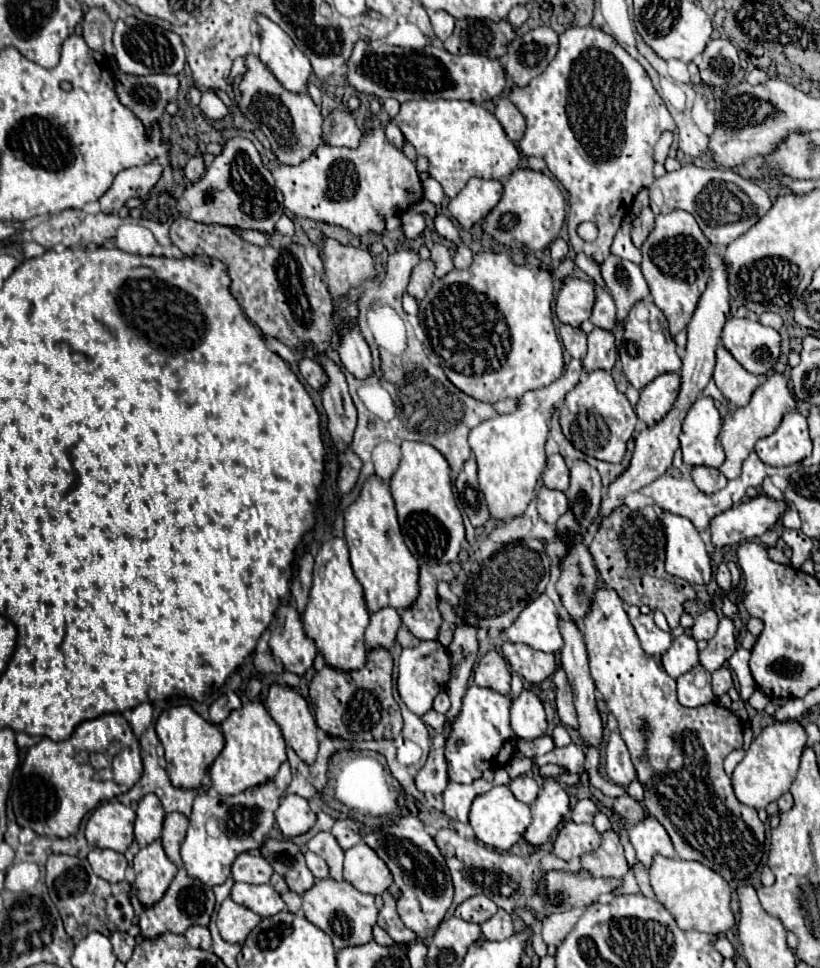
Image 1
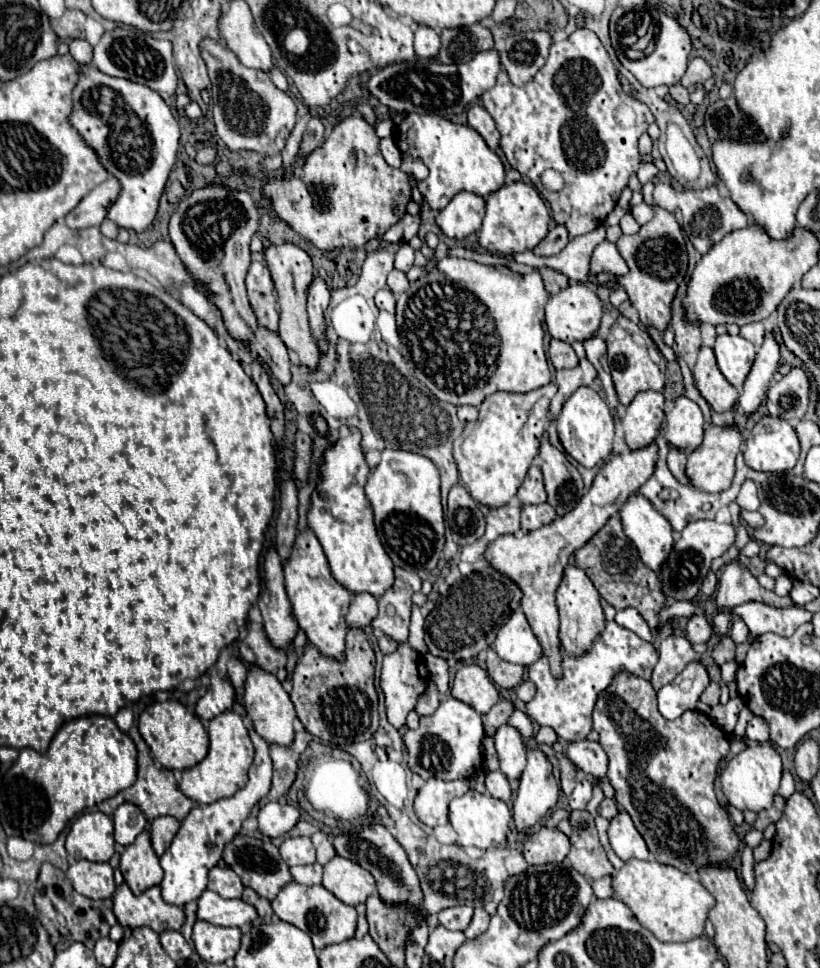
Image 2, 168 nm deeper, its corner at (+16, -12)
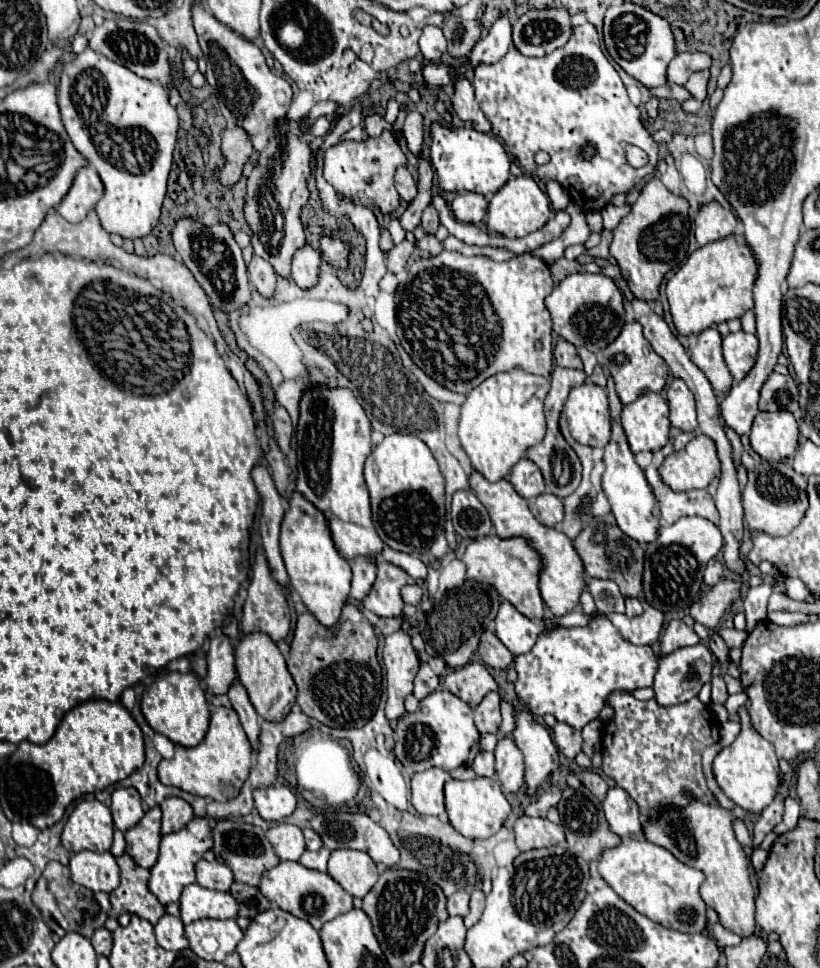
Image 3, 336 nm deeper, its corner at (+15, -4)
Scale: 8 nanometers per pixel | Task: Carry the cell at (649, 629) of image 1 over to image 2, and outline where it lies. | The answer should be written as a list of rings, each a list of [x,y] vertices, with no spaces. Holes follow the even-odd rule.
[[[608,622],[604,632],[592,642],[592,646],[582,656],[570,656],[560,648],[562,658],[562,676],[556,678],[550,672],[550,662],[546,656],[540,656],[534,664],[528,666],[526,678],[534,682],[536,696],[526,704],[526,714],[540,726],[552,726],[556,734],[566,742],[584,740],[592,730],[592,710],[598,696],[614,682],[620,672],[650,680],[652,668],[656,666],[658,654],[654,646],[634,632]]]

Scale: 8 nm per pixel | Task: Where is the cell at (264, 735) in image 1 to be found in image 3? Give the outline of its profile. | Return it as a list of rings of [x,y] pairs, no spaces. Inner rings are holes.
[[[217,706],[211,712],[211,724],[209,724],[209,732],[205,734],[205,740],[197,748],[177,746],[173,760],[161,760],[159,780],[163,784],[171,784],[195,796],[229,800],[237,796],[243,782],[247,780],[251,772],[251,762],[253,762],[251,744],[245,736],[245,730],[241,728],[237,712],[233,708]]]

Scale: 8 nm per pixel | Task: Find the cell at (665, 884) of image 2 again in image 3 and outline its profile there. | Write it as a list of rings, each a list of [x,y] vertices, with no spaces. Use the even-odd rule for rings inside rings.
[[[625,838],[619,846],[603,852],[599,858],[599,874],[629,906],[649,920],[689,934],[705,930],[705,902],[699,894],[705,874],[685,866],[669,850],[643,838]]]

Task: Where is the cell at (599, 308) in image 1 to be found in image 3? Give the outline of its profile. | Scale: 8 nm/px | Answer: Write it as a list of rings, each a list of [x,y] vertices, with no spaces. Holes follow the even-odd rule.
[[[605,368],[605,376],[607,376],[607,394],[609,394],[609,406],[611,406],[611,418],[613,418],[613,436],[609,440],[609,444],[605,446],[605,474],[603,474],[603,492],[611,504],[611,510],[617,518],[617,524],[619,528],[631,536],[633,540],[637,540],[639,544],[649,544],[653,540],[657,540],[657,532],[659,532],[659,518],[657,514],[653,512],[655,510],[655,496],[653,496],[653,490],[649,488],[647,480],[645,480],[645,474],[643,470],[635,464],[633,460],[633,452],[627,444],[627,436],[621,428],[621,420],[619,420],[619,414],[621,414],[621,400],[615,392],[615,384],[613,384],[613,378],[611,378],[611,372]]]

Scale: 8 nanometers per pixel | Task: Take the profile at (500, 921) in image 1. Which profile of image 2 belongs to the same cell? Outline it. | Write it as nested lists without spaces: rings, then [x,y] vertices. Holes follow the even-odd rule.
[[[474,908],[474,918],[468,924],[468,928],[464,930],[466,938],[480,936],[480,932],[484,932],[484,928],[488,928],[488,920],[490,920],[490,914],[484,908]]]

